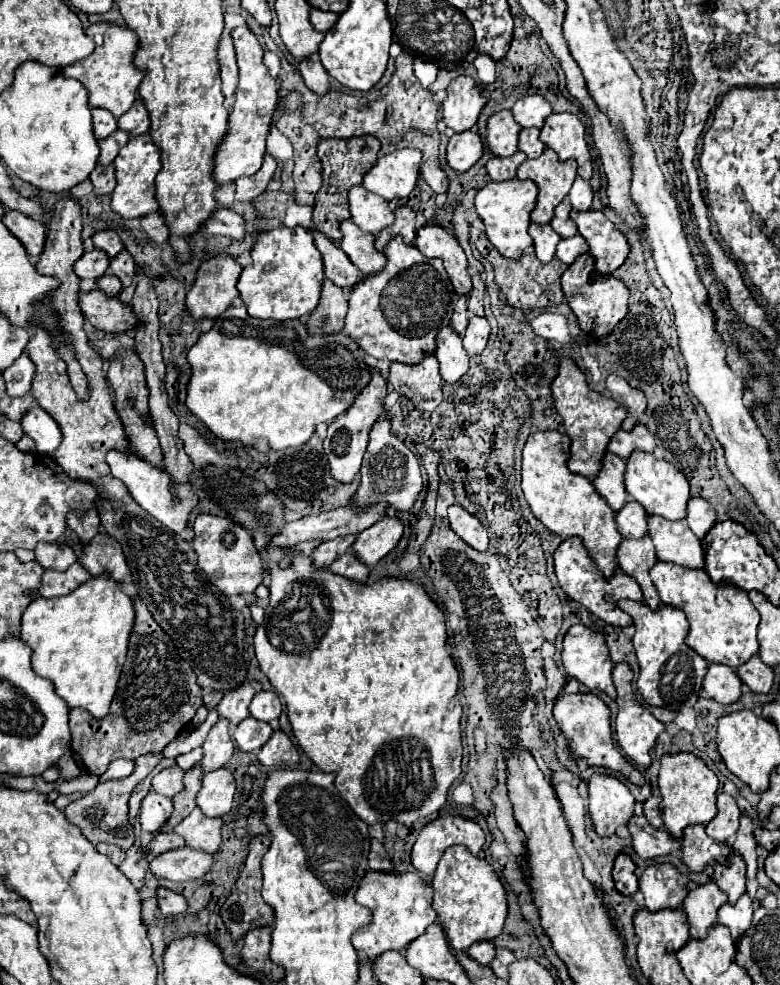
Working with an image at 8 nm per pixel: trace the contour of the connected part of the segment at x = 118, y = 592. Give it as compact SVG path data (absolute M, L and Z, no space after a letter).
M101 574L67 596L33 598L23 612L21 638L33 648L33 672L55 682L55 692L69 708L79 706L95 718L103 718L117 690L133 624L133 598L121 590L117 580Z

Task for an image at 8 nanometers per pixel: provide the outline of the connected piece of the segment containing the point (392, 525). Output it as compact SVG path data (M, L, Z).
M385 516L365 532L361 532L353 544L355 554L363 564L375 566L383 556L387 556L403 536L403 522L397 516Z

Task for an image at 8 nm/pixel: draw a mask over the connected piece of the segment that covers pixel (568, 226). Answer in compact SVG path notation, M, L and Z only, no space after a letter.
M565 198L557 208L555 208L555 216L551 220L551 226L557 234L561 234L563 238L571 238L577 234L577 226L573 224L569 212L573 210L573 206L569 204L569 198Z

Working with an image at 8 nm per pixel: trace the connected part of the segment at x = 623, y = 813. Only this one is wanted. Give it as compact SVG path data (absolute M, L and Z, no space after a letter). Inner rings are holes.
M593 774L589 780L589 814L599 836L613 836L633 816L635 798L623 782L609 774Z

